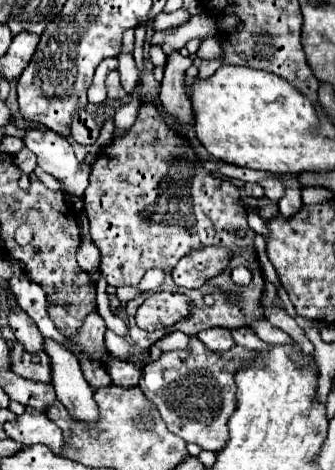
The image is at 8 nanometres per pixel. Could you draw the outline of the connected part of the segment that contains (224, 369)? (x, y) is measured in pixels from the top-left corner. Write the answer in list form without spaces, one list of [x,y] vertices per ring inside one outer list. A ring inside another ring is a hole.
[[[190,337],[188,351],[162,353],[156,363],[148,363],[138,387],[158,407],[170,433],[178,435],[186,443],[196,443],[202,449],[218,453],[226,443],[226,437],[230,437],[226,421],[236,409],[234,373],[246,357],[250,357],[250,349],[246,347],[234,345],[222,355],[206,349],[198,337]]]

